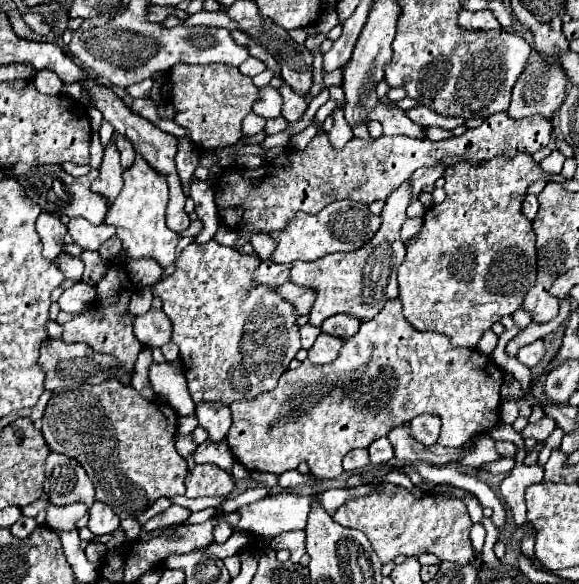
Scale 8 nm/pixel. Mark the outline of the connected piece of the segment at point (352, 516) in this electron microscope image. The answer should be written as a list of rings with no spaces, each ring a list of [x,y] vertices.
[[[389,483],[389,491],[377,491],[377,495],[345,503],[345,507],[337,509],[333,519],[345,527],[363,531],[381,563],[389,563],[397,555],[419,557],[421,553],[433,553],[441,561],[467,565],[473,557],[473,545],[469,541],[473,521],[465,505],[453,497],[433,497],[425,493],[421,499],[415,499],[407,489]]]

